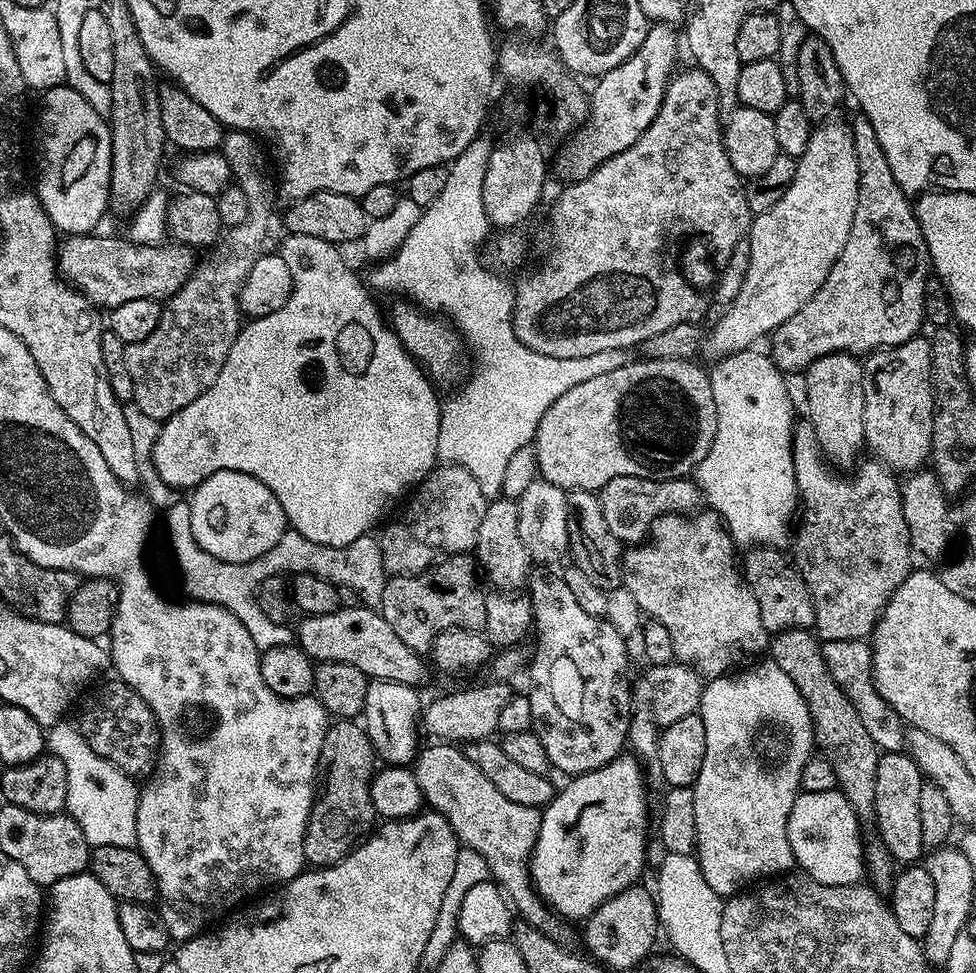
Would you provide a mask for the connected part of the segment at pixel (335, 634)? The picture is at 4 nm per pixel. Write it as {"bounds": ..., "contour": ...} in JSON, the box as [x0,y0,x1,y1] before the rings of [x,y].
{"bounds":[294,607,429,686],"contour":[[[375,607],[335,608],[330,614],[314,614],[304,616],[301,624],[294,628],[294,640],[303,652],[314,662],[350,662],[362,670],[373,680],[389,680],[413,686],[428,676],[429,665],[423,664],[421,653],[410,650],[398,634],[394,634],[394,626],[386,622],[386,618]]]}

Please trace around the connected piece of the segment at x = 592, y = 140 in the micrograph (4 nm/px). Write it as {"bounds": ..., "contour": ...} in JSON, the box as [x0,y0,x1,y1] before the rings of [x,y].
{"bounds":[554,23,678,181],"contour":[[[653,23],[649,27],[642,46],[638,46],[638,50],[634,50],[634,54],[630,54],[630,58],[626,58],[626,62],[622,62],[614,70],[605,72],[595,81],[596,89],[590,92],[588,119],[565,139],[568,141],[565,142],[564,149],[557,154],[556,160],[554,156],[555,171],[557,168],[565,176],[565,181],[585,180],[599,164],[614,158],[614,154],[622,154],[622,150],[626,150],[626,146],[634,146],[634,142],[638,142],[638,138],[642,138],[642,134],[646,134],[650,122],[654,122],[654,118],[662,106],[664,95],[668,89],[668,81],[672,79],[674,69],[677,67],[677,65],[675,66],[676,40],[678,44],[678,32],[671,23]]]}

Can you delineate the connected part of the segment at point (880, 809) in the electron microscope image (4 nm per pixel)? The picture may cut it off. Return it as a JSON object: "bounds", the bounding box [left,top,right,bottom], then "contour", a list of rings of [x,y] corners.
{"bounds":[874,750,926,866],"contour":[[[888,750],[883,753],[878,762],[878,783],[874,786],[876,795],[876,828],[880,831],[879,843],[892,856],[893,861],[904,866],[917,863],[920,852],[925,851],[922,842],[922,824],[918,819],[918,793],[926,783],[918,765],[907,751]]]}

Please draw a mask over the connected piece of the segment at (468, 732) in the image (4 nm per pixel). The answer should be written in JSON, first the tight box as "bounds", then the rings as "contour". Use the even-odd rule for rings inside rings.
{"bounds":[422,682,514,746],"contour":[[[508,682],[476,684],[473,688],[460,688],[457,692],[448,692],[437,700],[432,700],[422,708],[422,732],[425,737],[440,742],[451,742],[463,746],[469,742],[487,740],[498,732],[498,718],[502,715],[502,706],[514,695],[513,685]]]}

